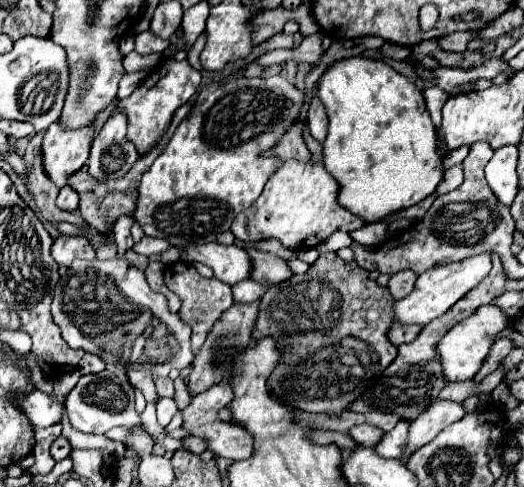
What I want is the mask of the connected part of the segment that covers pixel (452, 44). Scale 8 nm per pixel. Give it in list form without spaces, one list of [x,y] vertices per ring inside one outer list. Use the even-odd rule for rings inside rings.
[[[466,31],[466,33],[452,33],[448,37],[442,37],[438,43],[444,51],[466,51],[466,45],[474,39],[478,39],[476,31]]]

